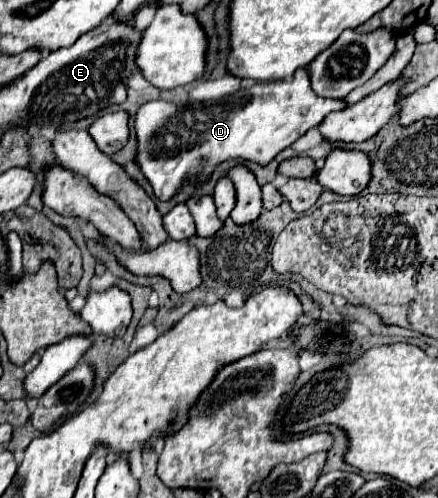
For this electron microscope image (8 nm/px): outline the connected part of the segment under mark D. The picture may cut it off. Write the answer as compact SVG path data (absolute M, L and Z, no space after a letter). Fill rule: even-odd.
M308 65L298 69L290 79L282 79L282 83L256 83L216 101L194 101L188 105L148 101L136 113L136 159L154 187L154 195L166 201L176 193L188 173L206 179L216 163L230 157L266 165L276 153L290 147L308 129L322 123L328 113L344 107L344 99L314 95Z

